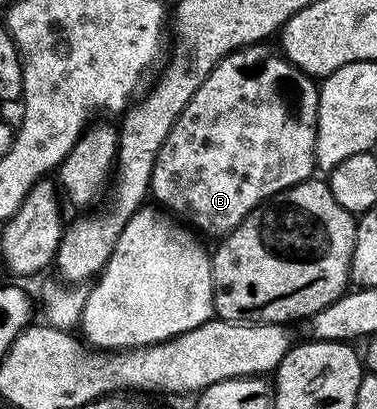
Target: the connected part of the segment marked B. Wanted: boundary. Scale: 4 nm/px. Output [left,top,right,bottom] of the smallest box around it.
[150,44,319,240]

